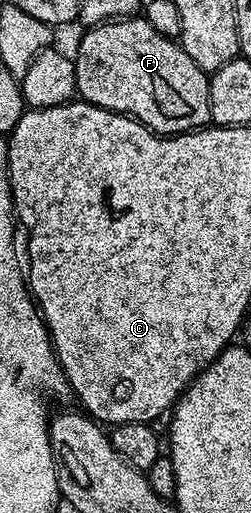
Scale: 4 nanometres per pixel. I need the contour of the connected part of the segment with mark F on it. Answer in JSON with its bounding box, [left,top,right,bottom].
[73,16,210,136]

